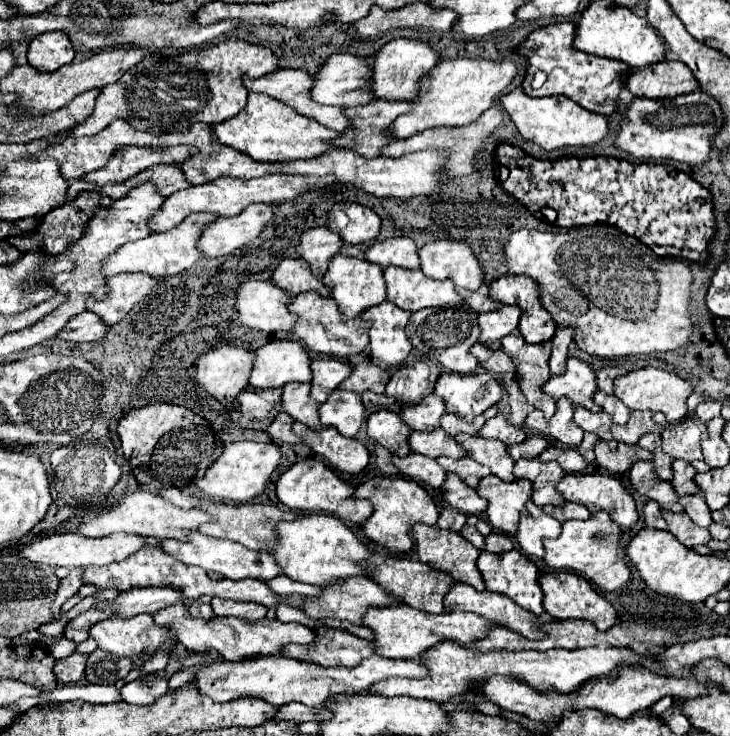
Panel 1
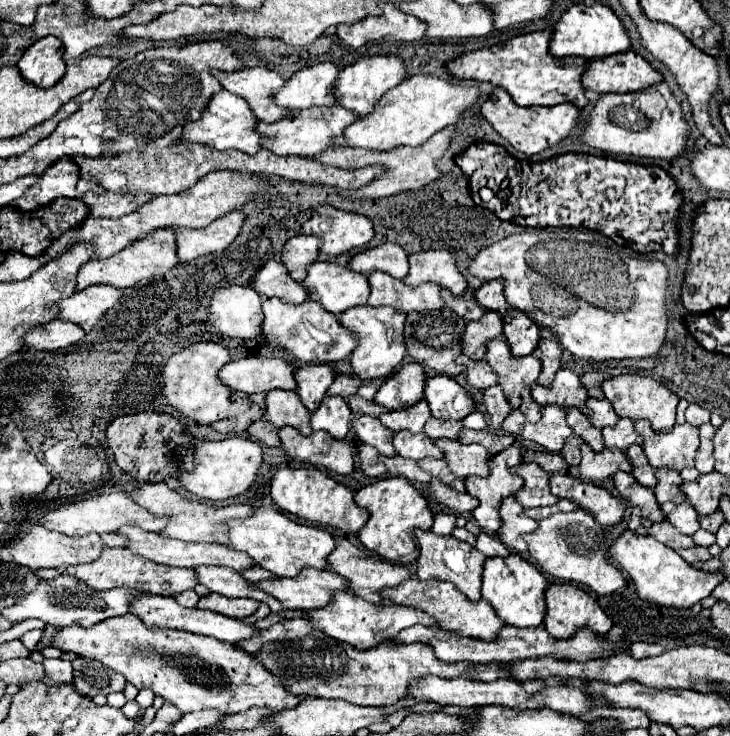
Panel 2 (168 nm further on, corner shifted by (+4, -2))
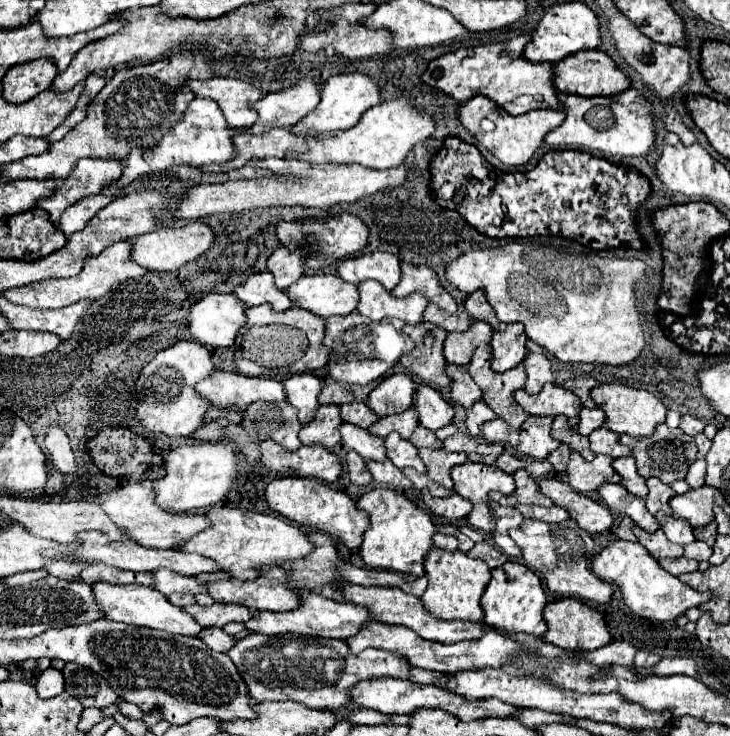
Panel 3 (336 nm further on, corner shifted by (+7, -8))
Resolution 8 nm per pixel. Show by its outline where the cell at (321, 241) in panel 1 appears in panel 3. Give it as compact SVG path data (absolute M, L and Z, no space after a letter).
M279 247L267 261L267 269L275 277L277 289L285 291L291 287L305 271L305 261L303 261L303 251L299 249L289 249L289 247Z

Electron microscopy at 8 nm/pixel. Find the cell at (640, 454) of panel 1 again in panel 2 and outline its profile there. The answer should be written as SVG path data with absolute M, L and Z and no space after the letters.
M586 443L582 445L582 461L578 465L580 477L590 483L600 483L606 477L612 477L616 471L632 471L632 465L624 451L620 449L604 449L594 453Z

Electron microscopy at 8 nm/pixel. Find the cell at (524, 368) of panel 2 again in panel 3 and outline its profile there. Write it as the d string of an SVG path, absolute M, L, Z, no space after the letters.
M485 345L485 347L477 347L477 351L473 353L473 359L469 363L469 373L473 375L475 383L481 387L485 403L497 413L497 417L507 421L513 429L519 429L529 415L521 411L513 395L527 381L525 367L517 365L507 373L493 371L491 345Z

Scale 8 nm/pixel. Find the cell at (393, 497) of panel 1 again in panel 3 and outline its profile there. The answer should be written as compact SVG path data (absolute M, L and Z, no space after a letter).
M379 487L369 493L365 493L357 507L365 513L369 513L371 525L363 535L363 543L359 547L361 559L371 569L389 569L399 573L415 573L423 575L423 565L411 565L411 563L423 563L423 557L433 547L431 537L435 535L435 525L431 521L431 515L427 515L423 509L419 509L413 501L409 501L405 495Z

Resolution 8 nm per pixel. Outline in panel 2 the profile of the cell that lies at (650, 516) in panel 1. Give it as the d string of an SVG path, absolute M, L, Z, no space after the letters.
M634 507L634 509L632 509L630 521L628 521L628 529L630 529L630 531L634 531L634 533L638 533L638 535L648 533L648 529L642 525L642 517L640 517L640 509L638 509L638 507Z

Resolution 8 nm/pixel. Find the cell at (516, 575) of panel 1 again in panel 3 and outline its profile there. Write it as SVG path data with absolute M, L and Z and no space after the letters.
M507 561L505 565L491 569L491 581L481 597L481 607L485 613L485 625L493 627L495 631L503 631L507 635L515 633L529 633L541 637L547 631L543 619L543 607L547 603L541 579L529 571L529 567L521 563Z

